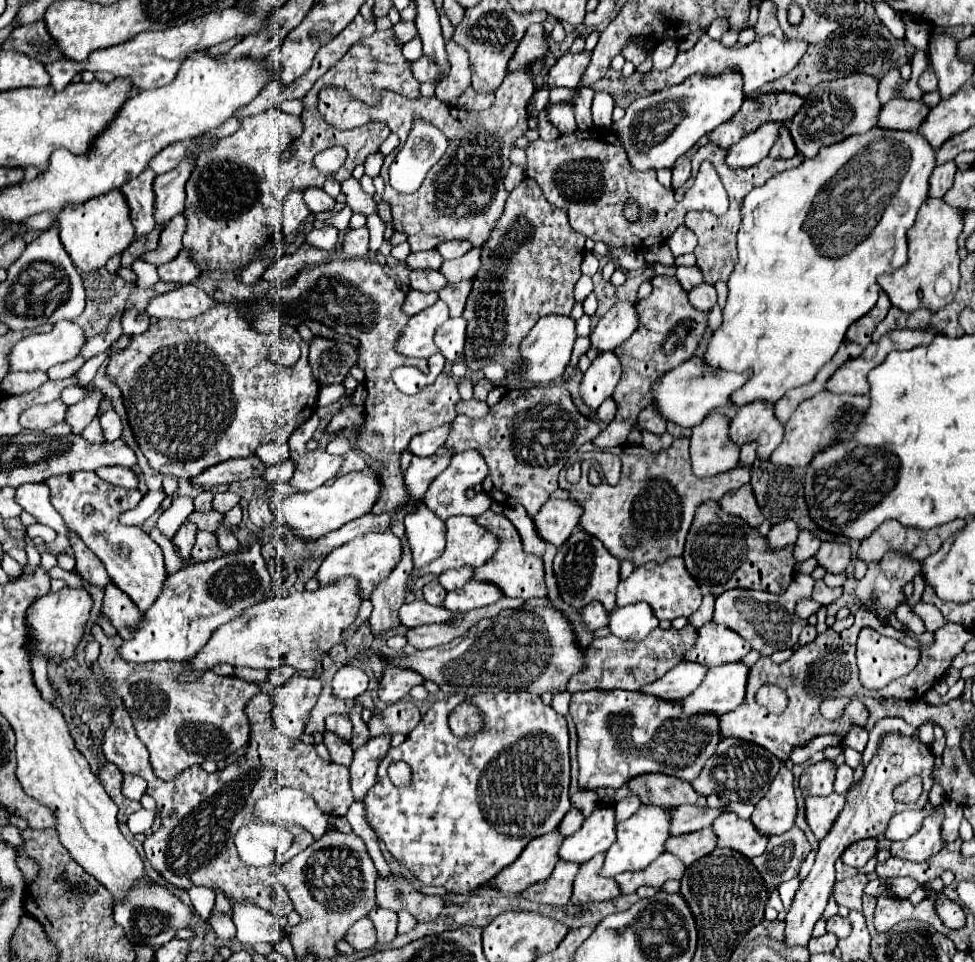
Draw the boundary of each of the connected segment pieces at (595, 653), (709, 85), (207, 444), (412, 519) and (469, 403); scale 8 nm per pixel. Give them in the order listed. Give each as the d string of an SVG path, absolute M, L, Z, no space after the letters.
M686 624L682 630L676 628L654 628L644 640L634 642L634 640L616 640L616 636L606 636L606 638L596 638L588 650L588 668L584 672L578 672L572 676L568 682L568 692L586 692L586 690L640 690L644 684L652 684L658 678L662 678L668 670L672 670L676 664L684 660L684 652L692 648L696 642L698 628L692 624Z
M728 68L728 72L720 72L720 76L690 76L682 84L676 84L672 88L666 88L664 92L656 92L644 98L634 100L626 108L626 116L618 122L612 124L612 130L616 136L622 140L628 158L636 170L650 170L650 168L672 168L676 158L682 156L688 148L692 148L704 134L712 132L720 124L728 122L742 106L744 102L744 92L742 92L742 76L734 70Z
M220 302L216 304L216 308L210 308L208 312L204 312L204 316L196 316L192 320L170 320L170 318L162 318L158 320L156 324L152 324L146 332L142 332L140 336L132 336L130 344L112 354L108 366L106 366L106 372L108 376L120 386L122 390L122 396L124 396L124 404L126 404L126 410L128 410L128 420L130 420L130 426L132 426L132 432L140 444L140 450L144 452L144 456L148 458L150 466L154 470L158 470L160 474L170 474L170 476L176 476L176 478L192 478L192 476L198 476L200 472L204 472L206 468L214 466L214 464L220 464L224 460L230 460L230 458L244 458L244 456L250 456L256 452L258 446L262 444L268 444L268 442L286 442L290 438L290 434L300 426L304 424L314 412L316 412L316 398L318 398L318 388L320 384L314 380L312 376L312 368L308 364L308 342L304 338L300 338L296 334L296 342L300 344L302 348L302 356L300 360L294 364L294 366L282 366L282 364L276 364L268 358L268 344L260 344L260 336L248 316L244 316L244 312L236 310L236 304L226 304L226 302Z
M420 502L418 512L408 514L404 524L414 568L422 568L432 560L438 560L440 552L444 552L444 522L428 510L424 502Z
M476 398L456 402L456 412L464 414L464 416L470 416L470 418L482 418L482 416L488 414L488 410L490 410L488 404L482 402L482 400L476 400Z

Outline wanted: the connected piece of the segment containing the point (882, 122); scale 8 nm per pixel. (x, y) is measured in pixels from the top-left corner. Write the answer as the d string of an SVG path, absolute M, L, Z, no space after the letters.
M890 100L882 106L878 126L892 130L918 130L926 120L930 106L924 100Z

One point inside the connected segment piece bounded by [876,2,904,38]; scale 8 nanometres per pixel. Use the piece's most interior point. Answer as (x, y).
(888, 17)

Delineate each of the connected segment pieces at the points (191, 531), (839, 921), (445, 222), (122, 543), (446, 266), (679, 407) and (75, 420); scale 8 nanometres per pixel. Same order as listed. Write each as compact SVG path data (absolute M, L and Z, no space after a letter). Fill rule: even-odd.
M186 520L186 522L180 526L180 530L176 532L176 536L174 536L172 542L174 542L178 554L180 554L184 560L190 560L190 556L192 556L190 552L192 552L194 544L196 544L196 526Z
M834 916L832 920L828 920L828 924L826 924L826 930L828 932L832 932L832 934L836 934L838 938L846 938L852 930L850 930L852 926L850 926L850 920L848 918L842 918L842 916Z
M532 62L522 66L516 72L510 72L502 86L496 90L496 100L488 110L462 110L448 108L448 104L434 98L416 98L408 100L394 92L380 90L380 100L368 106L362 100L348 100L346 90L336 86L326 86L318 96L318 112L322 118L340 128L356 128L370 120L388 122L390 130L400 138L398 147L402 147L416 114L420 114L426 122L432 122L436 128L444 130L448 136L448 150L444 158L436 163L426 175L420 190L416 194L400 194L390 188L389 167L395 159L397 149L384 158L380 176L384 178L384 200L392 206L394 228L408 234L408 244L412 252L434 250L438 244L446 240L470 240L472 246L482 246L488 240L496 220L500 220L504 212L504 204L508 200L508 192L504 190L504 176L510 168L510 152L514 150L516 138L524 136L528 130L528 102L536 92L530 80L528 70Z
M70 472L64 476L52 476L46 480L50 486L50 502L64 518L66 526L76 532L84 544L102 560L112 582L138 606L140 612L146 612L160 596L166 580L166 568L160 546L136 526L122 526L118 514L134 508L142 500L140 490L130 490L122 486L112 486L96 476L96 472ZM92 504L94 512L84 514L84 506Z
M472 248L462 258L444 262L440 266L440 272L448 278L450 284L456 284L460 280L470 280L472 276L476 276L476 268L480 268L480 248Z
M698 356L698 358L692 358L680 366L676 366L674 370L666 372L656 382L654 404L666 420L672 420L680 426L692 428L692 426L700 424L710 410L728 406L732 392L736 392L736 388L742 388L744 382L748 380L748 376L752 376L752 372L736 374L736 372L724 372L720 368L712 368L712 366L708 366L706 360L702 360L702 356Z
M88 384L88 386L86 386L86 396L84 396L84 400L80 400L80 402L76 402L76 404L72 404L72 406L68 408L68 412L66 412L66 422L72 426L72 432L74 432L74 434L80 434L80 432L84 430L84 426L94 418L94 414L96 414L96 410L98 410L102 398L104 398L104 394L102 394L96 386Z

